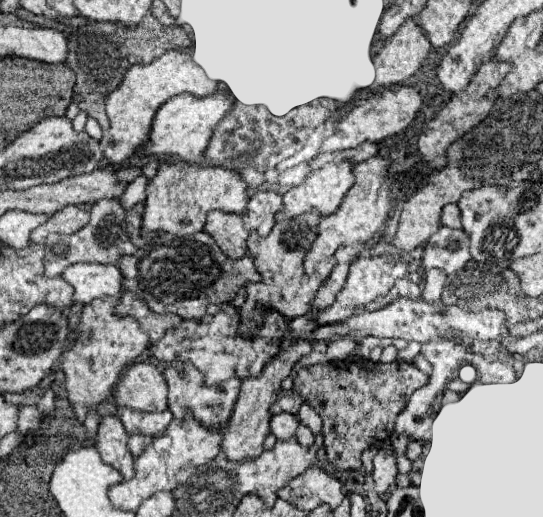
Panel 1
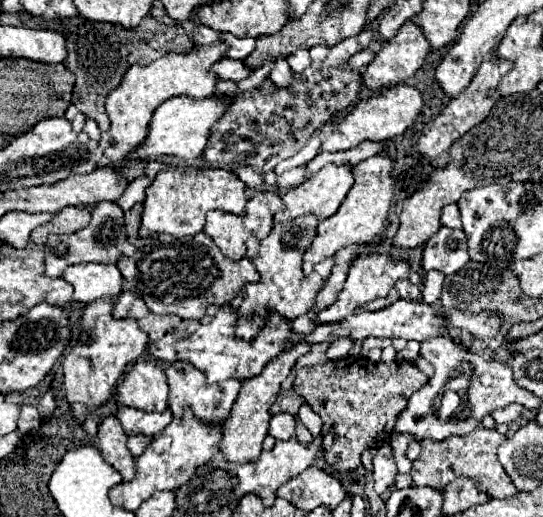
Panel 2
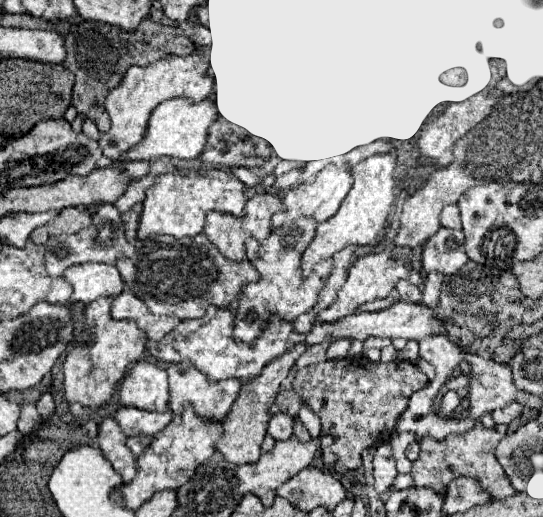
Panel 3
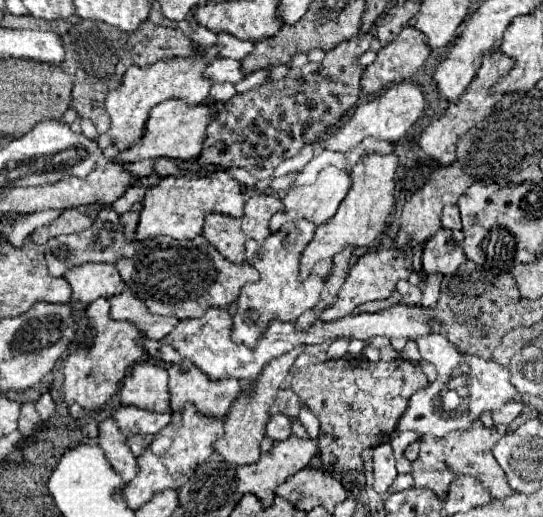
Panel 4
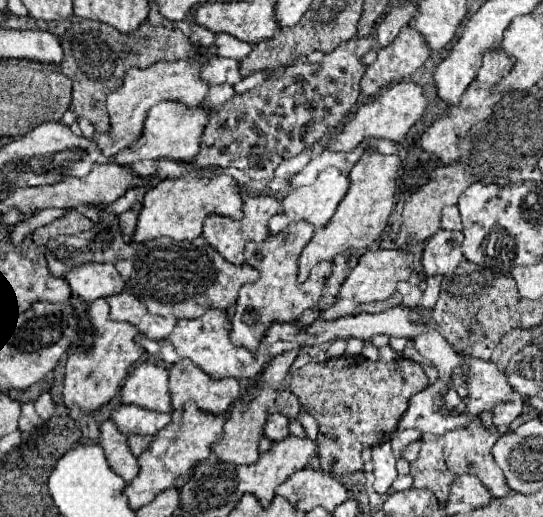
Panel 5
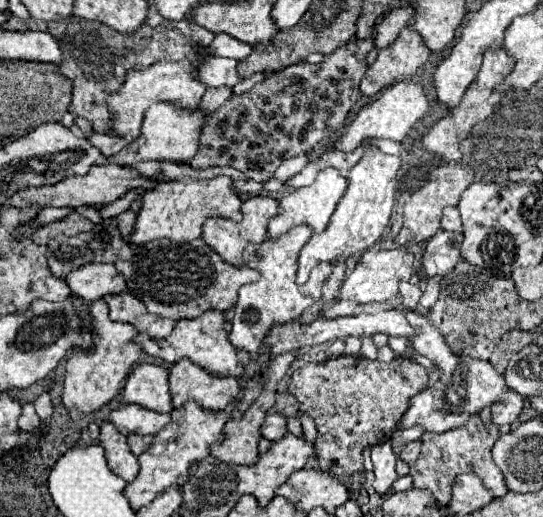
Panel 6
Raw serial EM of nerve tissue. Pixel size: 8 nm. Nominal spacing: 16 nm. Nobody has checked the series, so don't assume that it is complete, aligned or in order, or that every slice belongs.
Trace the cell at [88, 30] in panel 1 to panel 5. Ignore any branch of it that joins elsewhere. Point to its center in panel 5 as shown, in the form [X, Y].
[97, 57]

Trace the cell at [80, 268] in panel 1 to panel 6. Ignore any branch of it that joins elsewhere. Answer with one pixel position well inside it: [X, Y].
[92, 282]

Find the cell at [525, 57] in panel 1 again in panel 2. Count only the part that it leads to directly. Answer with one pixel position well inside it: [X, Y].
[522, 42]

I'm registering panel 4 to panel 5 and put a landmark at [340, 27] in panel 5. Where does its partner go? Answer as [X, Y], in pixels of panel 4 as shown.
[340, 27]

